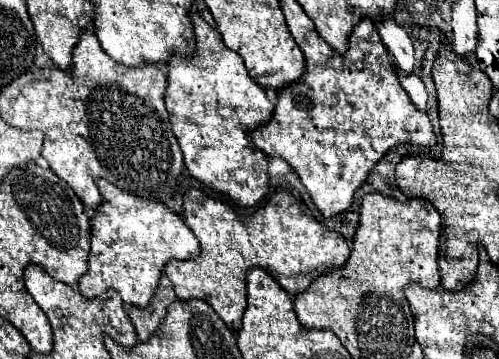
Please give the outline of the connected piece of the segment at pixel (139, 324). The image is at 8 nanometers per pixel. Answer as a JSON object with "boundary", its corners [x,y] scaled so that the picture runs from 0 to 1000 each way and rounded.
{"boundary":[[[325,763],[313,825],[297,847],[297,858],[269,858],[265,852],[257,864],[257,880],[261,880],[261,891],[265,891],[269,914],[273,914],[273,930],[277,930],[281,953],[293,953],[313,925],[321,897],[329,897],[329,886],[333,886],[337,852],[349,836],[353,836],[353,819],[345,808],[345,786],[337,780],[333,763]]]}

